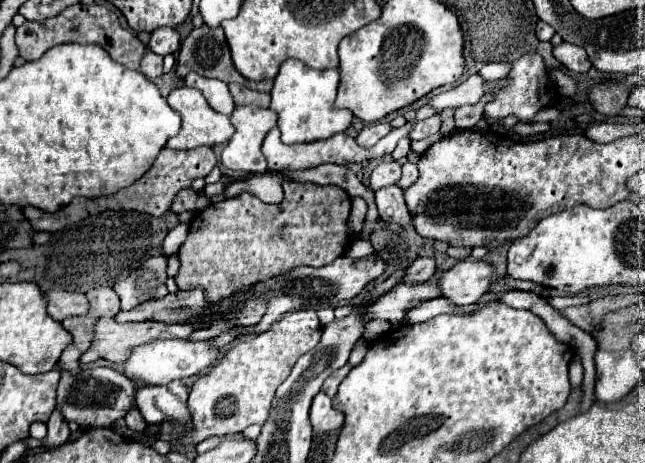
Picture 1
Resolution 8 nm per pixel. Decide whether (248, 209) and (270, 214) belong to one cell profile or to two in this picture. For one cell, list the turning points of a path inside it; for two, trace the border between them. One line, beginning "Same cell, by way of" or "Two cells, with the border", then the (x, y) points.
Same cell, by way of (259, 214)

